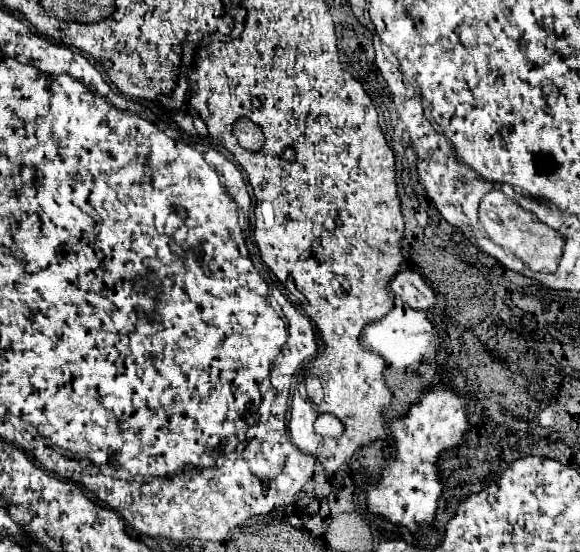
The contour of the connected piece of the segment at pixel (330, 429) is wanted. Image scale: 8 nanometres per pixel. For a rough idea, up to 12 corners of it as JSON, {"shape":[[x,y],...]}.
{"shape":[[321,414],[315,432],[325,438],[339,438],[343,422],[335,422],[333,414]]}

